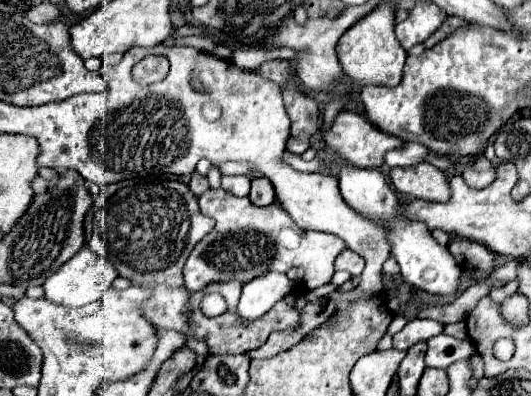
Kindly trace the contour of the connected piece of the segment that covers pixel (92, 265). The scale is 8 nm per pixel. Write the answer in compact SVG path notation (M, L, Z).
M86 245L70 261L66 261L54 275L50 275L46 279L46 283L44 283L46 299L66 305L66 307L82 307L82 305L98 301L112 287L112 281L116 277L118 277L118 271L114 269L114 265L110 265L110 261L106 261L104 257L96 255Z

